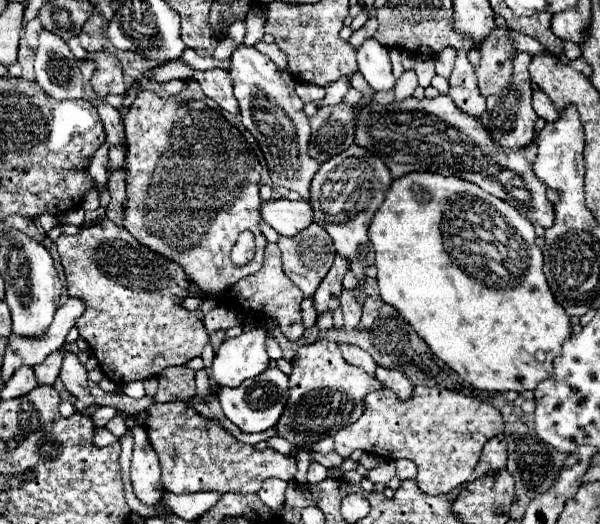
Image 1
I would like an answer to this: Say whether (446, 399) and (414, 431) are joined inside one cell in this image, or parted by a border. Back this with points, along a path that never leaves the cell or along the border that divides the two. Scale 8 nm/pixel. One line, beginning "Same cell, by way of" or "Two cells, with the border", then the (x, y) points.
Same cell, by way of (433, 416)

